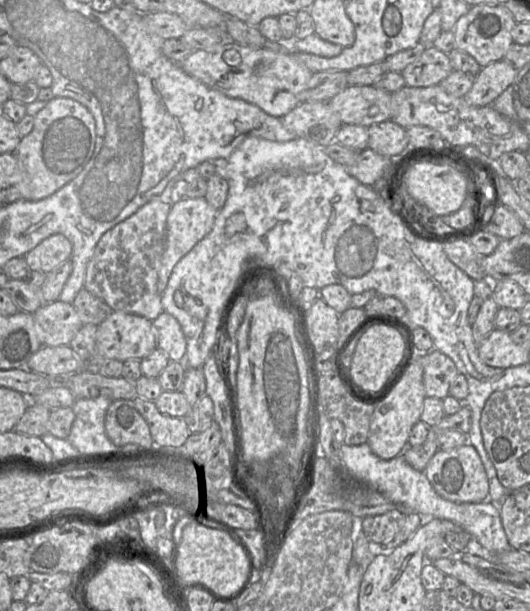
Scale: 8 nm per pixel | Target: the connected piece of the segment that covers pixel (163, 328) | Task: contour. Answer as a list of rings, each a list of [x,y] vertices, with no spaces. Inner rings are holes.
[[[163,311],[152,321],[156,334],[157,348],[168,356],[170,361],[184,362],[186,354],[186,338],[178,320]]]

